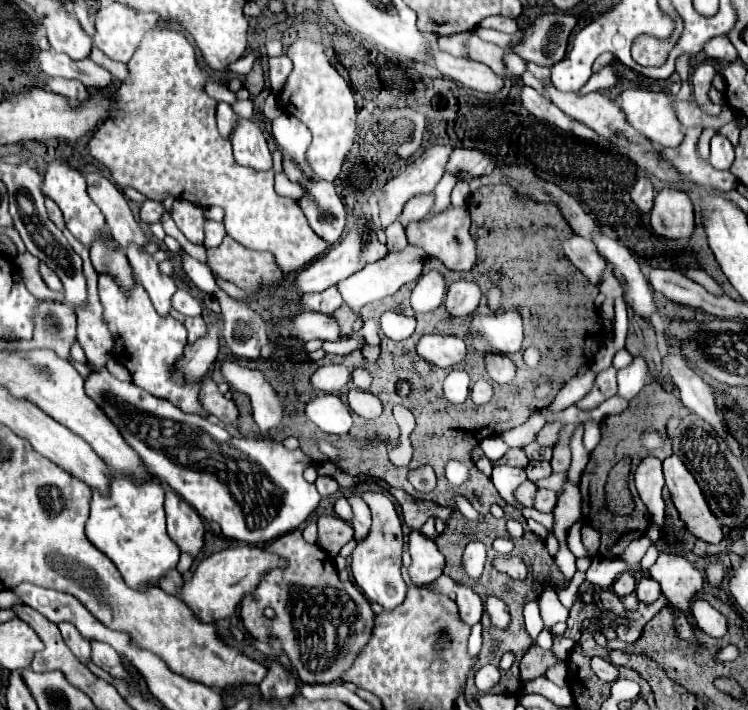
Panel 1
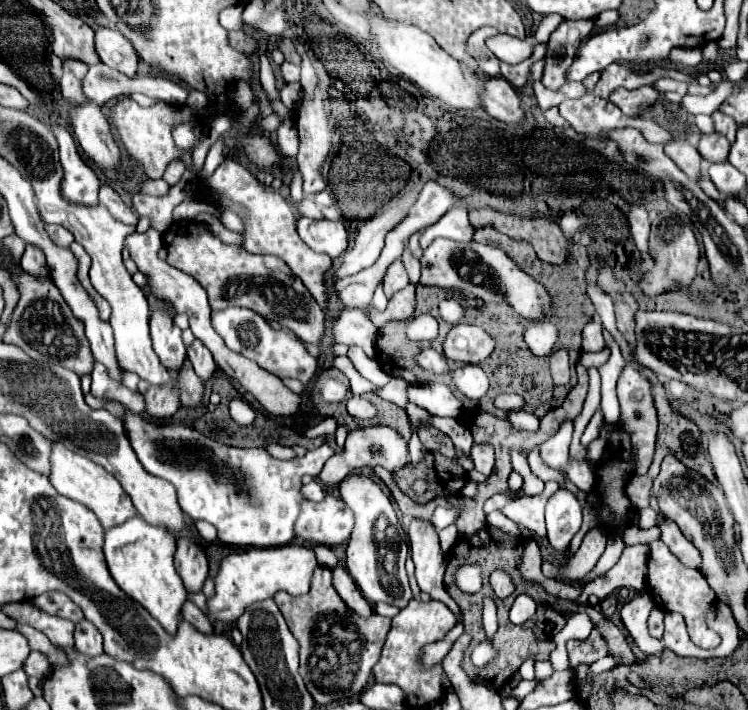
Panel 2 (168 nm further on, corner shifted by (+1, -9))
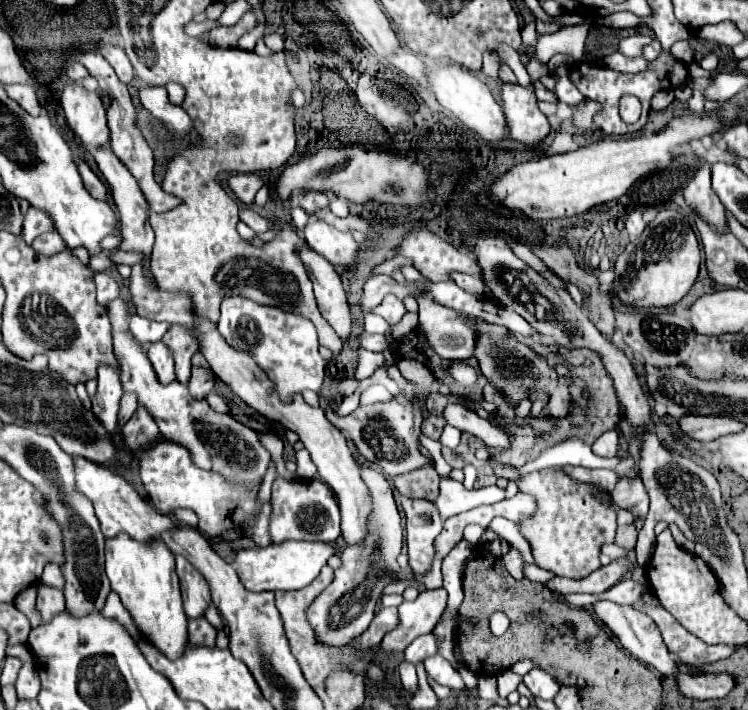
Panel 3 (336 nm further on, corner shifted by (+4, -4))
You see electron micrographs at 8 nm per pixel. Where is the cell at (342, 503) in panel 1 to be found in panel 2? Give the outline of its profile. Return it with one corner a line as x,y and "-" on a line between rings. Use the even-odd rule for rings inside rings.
313,479
311,483
307,483
307,485
301,485
301,495
305,497
305,499
313,499
313,501
319,501
319,499
323,499
323,487

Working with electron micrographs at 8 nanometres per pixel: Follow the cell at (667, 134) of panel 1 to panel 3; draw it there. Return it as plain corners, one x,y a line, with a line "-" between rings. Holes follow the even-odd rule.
700,162
692,180
684,188
684,198
688,200
688,208
696,210
704,220
708,220
712,226
724,230
726,228
726,210
720,204
720,198
716,192
712,192
710,186
710,164

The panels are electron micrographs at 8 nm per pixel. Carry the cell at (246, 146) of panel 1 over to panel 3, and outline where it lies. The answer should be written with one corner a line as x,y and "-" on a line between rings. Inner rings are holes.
242,174
242,176
232,176
228,180
232,192
236,194
236,198
244,204
252,204
256,192
262,188
264,178
258,174

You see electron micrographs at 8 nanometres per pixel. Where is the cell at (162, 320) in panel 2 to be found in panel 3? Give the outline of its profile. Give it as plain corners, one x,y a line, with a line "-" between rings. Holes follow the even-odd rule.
162,340
148,346
148,358
150,358
150,362
154,366
154,372
156,372
156,376
162,384
170,384
172,380
176,380
172,354
168,352
168,346

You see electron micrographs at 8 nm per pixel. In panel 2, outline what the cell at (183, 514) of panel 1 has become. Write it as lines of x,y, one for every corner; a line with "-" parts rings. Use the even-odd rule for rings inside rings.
181,539
175,553
175,569
183,579
187,593
199,593
209,575
205,553
195,545
197,539

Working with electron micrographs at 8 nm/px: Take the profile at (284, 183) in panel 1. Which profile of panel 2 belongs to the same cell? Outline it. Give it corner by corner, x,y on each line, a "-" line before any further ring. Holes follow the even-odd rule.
289,198
288,202
298,208
298,213
302,216
312,220
324,218
320,208
311,199
304,198
301,203
295,203
291,198

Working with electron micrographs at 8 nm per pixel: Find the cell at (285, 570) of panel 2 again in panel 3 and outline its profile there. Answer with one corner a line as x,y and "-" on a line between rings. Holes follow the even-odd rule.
284,542
284,544
270,544
270,546
256,546
252,550
240,550
234,558
236,572
240,576
240,582
244,588
252,592
264,592
264,590
300,590
314,582
314,578
320,574
326,560
334,554
332,544
324,542

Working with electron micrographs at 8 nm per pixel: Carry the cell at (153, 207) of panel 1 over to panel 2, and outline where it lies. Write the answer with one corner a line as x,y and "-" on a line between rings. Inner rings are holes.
101,185
101,187
99,187
99,203
105,205
107,211
109,211
117,221
123,221
123,223
127,223
127,225
135,225
137,219
139,219
137,213
135,213
131,207
127,207
127,205
121,201
121,197
119,197
109,185

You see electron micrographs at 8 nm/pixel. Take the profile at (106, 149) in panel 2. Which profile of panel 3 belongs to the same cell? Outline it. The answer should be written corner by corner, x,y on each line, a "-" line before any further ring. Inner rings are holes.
94,148
92,156
100,168
100,172
104,174
104,180
108,182
116,208
118,208
118,218
120,218
120,234
124,236
122,242
122,250
140,250
146,254
144,266
148,268
148,256
152,252
152,244
154,244
154,232
150,226
150,204
144,196
144,192
140,190
140,186
136,184
136,178
132,178
132,174
128,172
128,168
124,168
124,164
120,162
120,158
112,152
112,148

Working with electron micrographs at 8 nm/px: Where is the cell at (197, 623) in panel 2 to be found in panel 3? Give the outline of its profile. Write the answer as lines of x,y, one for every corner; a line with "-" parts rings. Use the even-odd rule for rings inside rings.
206,618
198,620
188,620
188,640
192,644
204,644
204,646
214,646
216,640
216,630

